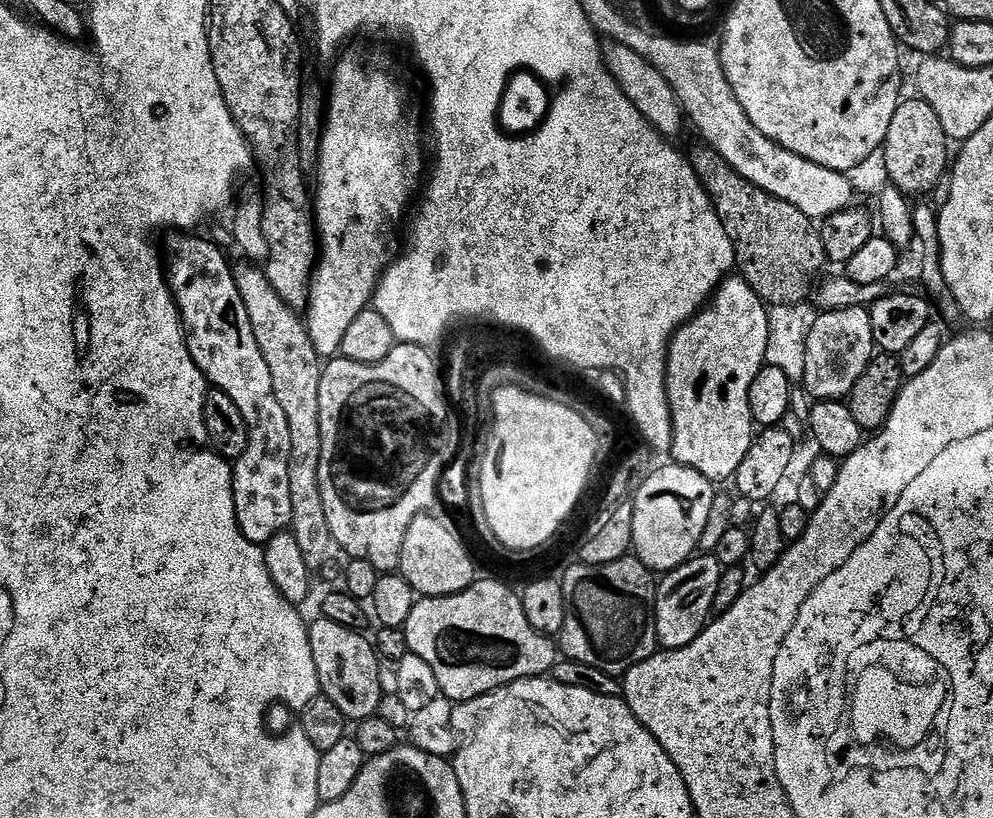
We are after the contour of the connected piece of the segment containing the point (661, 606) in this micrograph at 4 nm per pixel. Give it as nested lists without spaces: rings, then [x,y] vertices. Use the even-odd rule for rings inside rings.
[[[696,554],[659,581],[654,599],[654,636],[661,649],[690,646],[690,642],[694,642],[694,638],[708,627],[716,608],[721,571],[715,555]]]

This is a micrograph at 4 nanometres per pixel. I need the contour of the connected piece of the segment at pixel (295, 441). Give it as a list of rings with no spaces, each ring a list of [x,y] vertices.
[[[240,260],[233,265],[232,276],[238,286],[239,297],[246,307],[247,318],[250,320],[254,340],[266,359],[266,366],[272,375],[273,390],[271,395],[276,397],[276,405],[280,412],[286,414],[286,423],[290,425],[290,506],[292,507],[292,523],[290,531],[296,536],[298,547],[310,570],[320,568],[328,560],[328,551],[333,551],[334,541],[330,534],[330,526],[326,522],[326,508],[322,506],[322,490],[318,482],[318,466],[322,454],[322,430],[320,426],[320,407],[318,406],[318,390],[321,389],[321,374],[323,365],[321,357],[314,350],[310,341],[308,327],[301,315],[279,298],[274,288],[270,285],[261,267]]]

